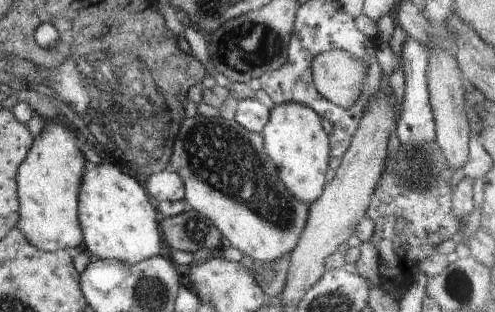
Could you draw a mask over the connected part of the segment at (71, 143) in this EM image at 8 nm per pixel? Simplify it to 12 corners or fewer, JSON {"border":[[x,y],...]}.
{"border":[[47,120],[17,171],[19,228],[54,253],[84,241],[88,161]]}

